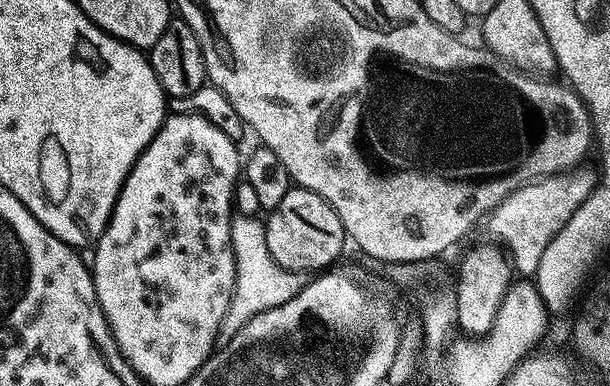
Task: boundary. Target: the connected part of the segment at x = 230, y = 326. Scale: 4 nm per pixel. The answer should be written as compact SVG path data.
M233 215L232 218L232 253L236 263L236 281L232 291L232 301L220 323L216 335L216 344L223 346L258 314L266 310L274 310L274 306L282 306L294 298L302 287L302 276L298 272L289 272L287 268L274 262L270 254L270 246L266 242L265 225L259 224L253 216Z

